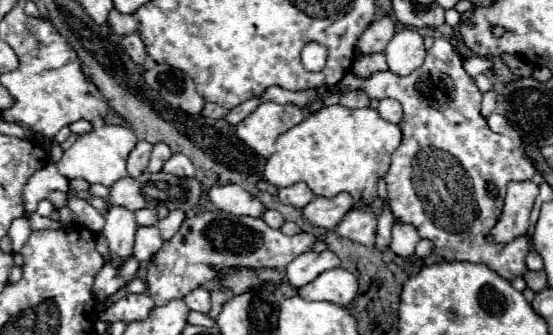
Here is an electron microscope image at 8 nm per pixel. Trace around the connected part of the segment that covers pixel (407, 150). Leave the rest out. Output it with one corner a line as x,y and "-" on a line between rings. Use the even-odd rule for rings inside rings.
435,39
433,47
427,51
425,63
407,77
397,77
395,73
389,73
389,71
373,73
369,77
359,77
357,73
349,71
347,75
343,75
341,81
337,81
331,87
321,85
321,87
315,87
315,89
289,91
289,89
273,85
259,95
259,101
261,103
275,101
275,103
283,103
283,105
309,107
319,97
327,97
329,93
335,93
335,91
339,91
339,93
361,91
369,99
379,99
379,97
397,99
403,105
403,119
399,123
399,127
403,131
403,139
401,139
401,145
397,147
397,151
393,153
391,167
385,175
387,191
389,191
389,207
391,207
391,213
395,217
395,223
413,225
417,229
419,237
433,241
435,253
445,261
467,261
467,263
477,263
477,265
483,263
491,271
499,273
505,279
521,277
523,271
527,269
525,255
531,247
529,239
519,237
519,239
513,239
511,243
505,243
505,245
489,245
485,241
485,233
495,225
495,221
501,213
507,183
509,181
529,181
535,175
535,167
509,137
493,133
487,127
487,121
479,115
483,95
477,89
473,77
469,77
463,71
461,63
463,63
463,57
457,53
457,49
447,39
-
435,191
443,199
443,205
439,209
435,209
-
469,199
475,203
471,207
471,215
473,215
471,225
469,225
469,203
471,203

